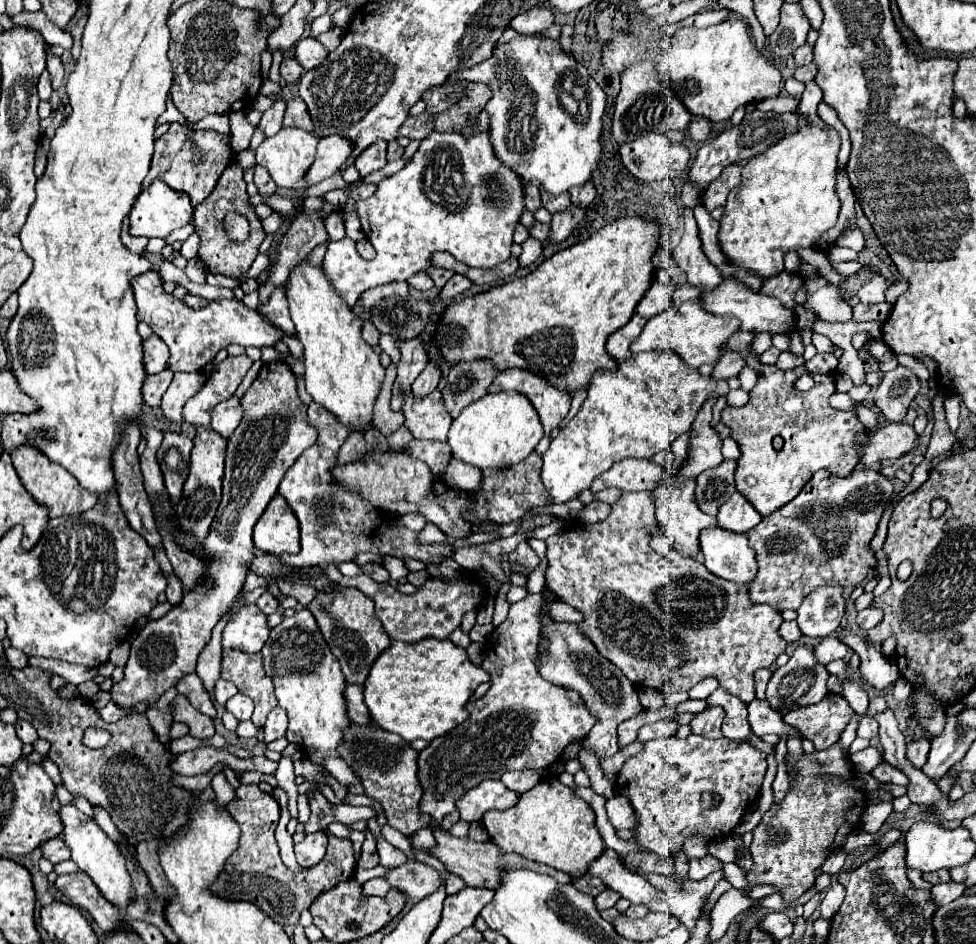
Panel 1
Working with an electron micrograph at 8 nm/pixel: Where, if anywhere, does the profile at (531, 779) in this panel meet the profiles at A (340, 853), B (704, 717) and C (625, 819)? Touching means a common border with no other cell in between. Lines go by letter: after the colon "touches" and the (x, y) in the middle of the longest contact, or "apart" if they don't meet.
A: apart
B: apart
C: apart

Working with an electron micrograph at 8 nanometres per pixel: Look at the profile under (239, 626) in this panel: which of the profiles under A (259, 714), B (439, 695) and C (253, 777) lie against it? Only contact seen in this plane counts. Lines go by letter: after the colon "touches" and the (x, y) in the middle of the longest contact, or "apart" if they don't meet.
A: touches (242, 651)
B: apart
C: apart

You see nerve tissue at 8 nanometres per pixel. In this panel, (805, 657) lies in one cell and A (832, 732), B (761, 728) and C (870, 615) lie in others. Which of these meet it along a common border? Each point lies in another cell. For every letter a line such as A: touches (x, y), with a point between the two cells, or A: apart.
A: touches (806, 705)
B: touches (773, 708)
C: apart

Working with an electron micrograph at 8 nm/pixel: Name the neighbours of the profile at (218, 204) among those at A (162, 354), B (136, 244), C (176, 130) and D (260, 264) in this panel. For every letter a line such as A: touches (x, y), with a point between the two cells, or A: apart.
A: apart
B: apart
C: touches (216, 183)
D: touches (249, 266)

